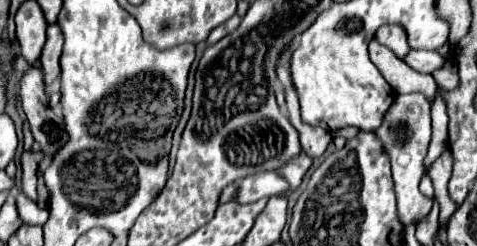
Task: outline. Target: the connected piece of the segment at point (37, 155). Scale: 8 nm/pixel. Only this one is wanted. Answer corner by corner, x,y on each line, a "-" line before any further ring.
33,151
33,153
23,153
21,157
21,163
23,163
23,193
37,201
37,169
39,169
39,163
45,155
41,151

